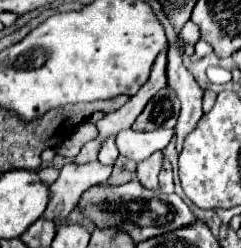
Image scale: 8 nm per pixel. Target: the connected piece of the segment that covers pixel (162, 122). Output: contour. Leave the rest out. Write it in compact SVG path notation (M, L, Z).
M162 88L146 104L142 114L132 124L132 130L156 130L156 128L174 128L180 112L180 100L174 96L172 88Z

